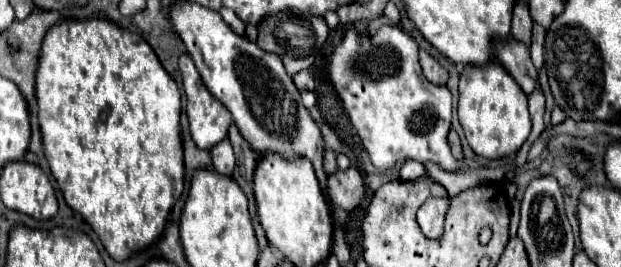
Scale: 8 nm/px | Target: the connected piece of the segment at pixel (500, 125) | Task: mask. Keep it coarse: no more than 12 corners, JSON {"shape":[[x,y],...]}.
{"shape":[[498,61],[464,67],[458,119],[472,151],[516,153],[526,93]]}

